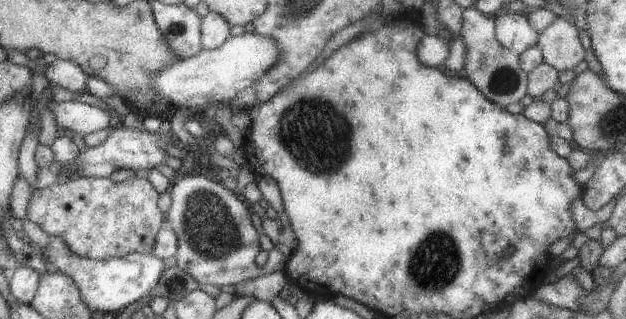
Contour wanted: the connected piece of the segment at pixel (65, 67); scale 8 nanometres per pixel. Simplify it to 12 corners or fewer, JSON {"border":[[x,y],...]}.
{"border":[[58,57],[44,66],[54,87],[83,92],[87,77],[77,64]]}

